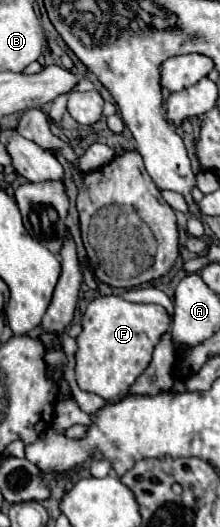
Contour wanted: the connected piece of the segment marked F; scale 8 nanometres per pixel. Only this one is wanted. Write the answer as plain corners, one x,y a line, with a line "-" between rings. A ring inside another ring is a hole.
105,295
97,297
89,303
87,311
83,313
83,331
77,337
77,353
75,353
75,379
79,389
95,393
103,397
105,401
115,399
135,383
135,379
143,373
143,369
151,361
151,353
159,337
165,333
169,327
169,317
161,305
151,305
151,303
129,303
119,295

